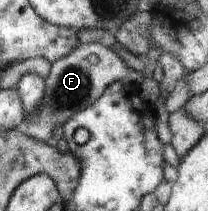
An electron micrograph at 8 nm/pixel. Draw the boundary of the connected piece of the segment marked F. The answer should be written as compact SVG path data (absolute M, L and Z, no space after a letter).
M81 43L68 55L52 62L51 71L46 79L46 88L41 102L30 113L25 115L27 134L35 140L46 143L55 128L75 116L76 111L91 106L105 89L117 81L129 81L140 84L145 74L134 71L123 63L123 60L112 50L101 43Z

